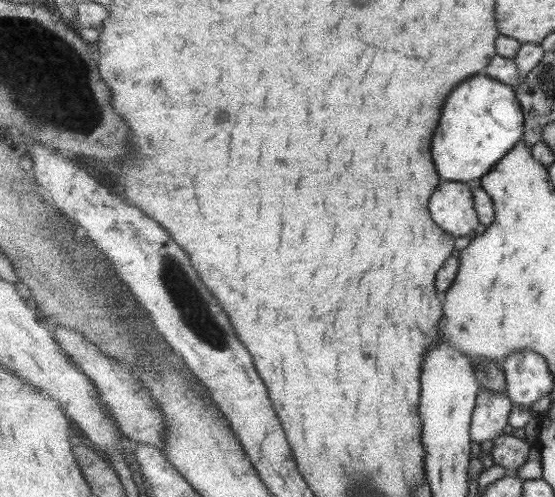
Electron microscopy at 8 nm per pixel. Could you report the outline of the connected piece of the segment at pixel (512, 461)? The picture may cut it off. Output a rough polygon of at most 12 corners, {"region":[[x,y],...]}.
{"region":[[512,435],[494,441],[491,458],[514,472],[528,462],[531,444]]}

